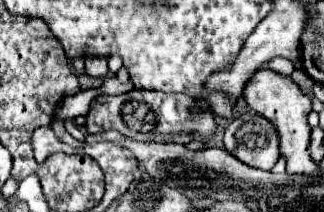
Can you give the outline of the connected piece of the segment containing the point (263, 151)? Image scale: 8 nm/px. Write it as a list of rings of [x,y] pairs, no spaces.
[[[251,114],[243,122],[241,116],[235,118],[225,130],[225,148],[241,162],[261,170],[271,170],[281,156],[277,128],[261,114]]]

